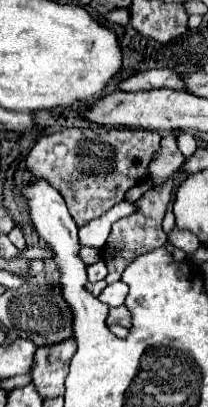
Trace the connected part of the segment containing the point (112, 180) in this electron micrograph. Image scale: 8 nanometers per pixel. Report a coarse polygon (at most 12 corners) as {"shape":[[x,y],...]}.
{"shape":[[67,128],[28,153],[32,179],[86,225],[146,181],[148,129]]}

